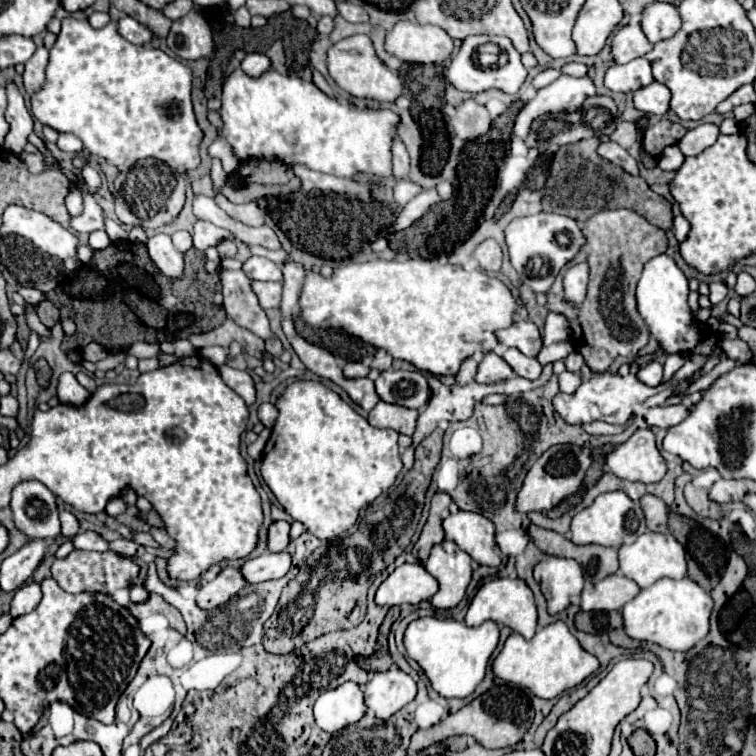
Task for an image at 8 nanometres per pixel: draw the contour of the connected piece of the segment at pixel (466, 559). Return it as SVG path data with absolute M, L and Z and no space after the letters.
M446 538L432 548L426 570L440 582L440 590L430 600L432 606L442 610L458 606L472 578L472 558Z

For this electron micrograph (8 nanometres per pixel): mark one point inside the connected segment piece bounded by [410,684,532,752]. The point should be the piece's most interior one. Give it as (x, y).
(499, 718)

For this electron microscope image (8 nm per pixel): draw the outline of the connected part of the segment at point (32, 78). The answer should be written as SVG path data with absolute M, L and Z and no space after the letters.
M40 46L34 52L34 56L26 62L26 70L24 70L24 88L30 96L36 94L44 86L46 66L48 66L48 50L44 46Z

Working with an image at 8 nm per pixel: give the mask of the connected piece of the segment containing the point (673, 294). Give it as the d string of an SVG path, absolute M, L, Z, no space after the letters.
M658 254L644 264L642 278L636 286L636 300L638 312L646 320L650 334L660 342L660 348L666 354L688 354L696 350L696 354L706 354L708 358L714 354L718 354L722 360L726 358L716 344L702 344L706 334L692 324L692 312L688 306L688 278L668 254Z

